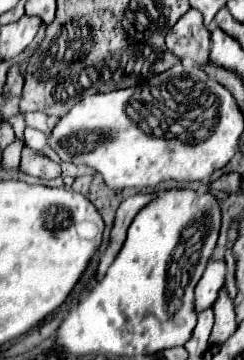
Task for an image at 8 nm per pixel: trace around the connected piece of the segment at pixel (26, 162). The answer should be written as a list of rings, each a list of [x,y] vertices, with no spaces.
[[[29,147],[23,149],[23,155],[21,155],[21,169],[29,175],[35,175],[35,177],[43,177],[43,179],[53,179],[53,177],[59,177],[61,175],[61,167],[57,163],[53,163],[51,159],[31,151]]]

